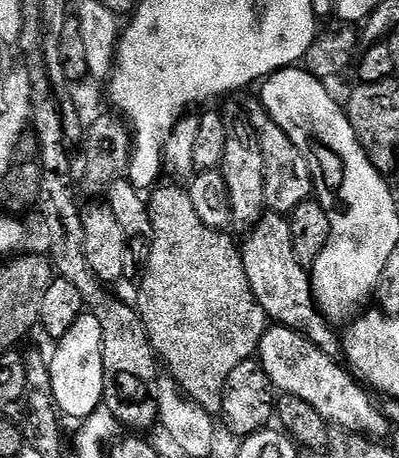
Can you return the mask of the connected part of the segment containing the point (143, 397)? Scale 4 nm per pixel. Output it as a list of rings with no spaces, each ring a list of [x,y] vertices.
[[[107,288],[103,297],[95,297],[95,307],[90,311],[101,323],[103,332],[103,400],[115,414],[122,426],[131,431],[143,431],[139,429],[156,428],[159,420],[159,404],[157,403],[157,390],[161,376],[161,365],[155,356],[155,350],[151,348],[151,340],[147,334],[147,328],[139,310],[134,304],[126,305],[121,298],[115,297],[115,293]]]

